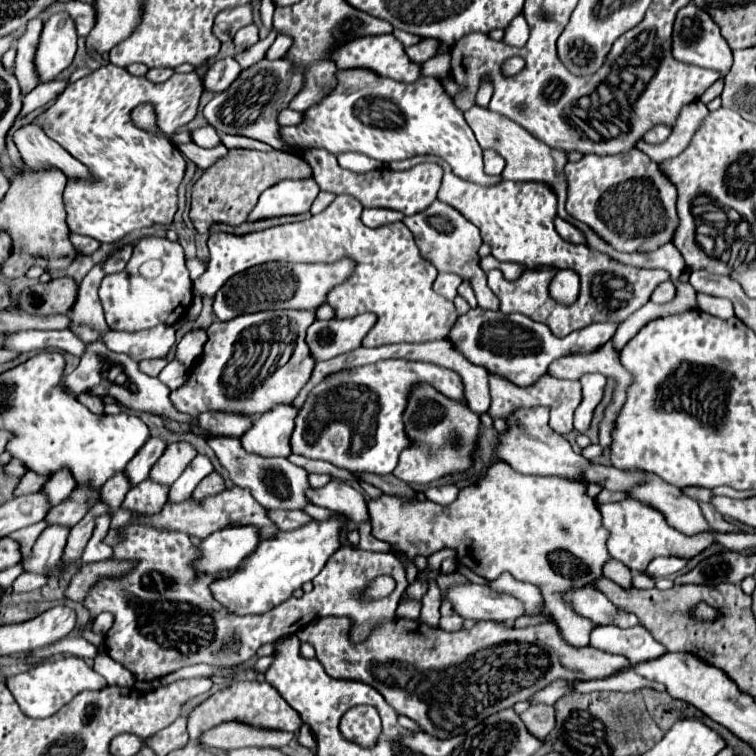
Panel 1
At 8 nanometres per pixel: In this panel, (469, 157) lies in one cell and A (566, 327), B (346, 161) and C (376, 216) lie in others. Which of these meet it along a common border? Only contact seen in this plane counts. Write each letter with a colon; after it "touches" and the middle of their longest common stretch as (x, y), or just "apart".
A: touches (453, 171)
B: touches (363, 154)
C: apart

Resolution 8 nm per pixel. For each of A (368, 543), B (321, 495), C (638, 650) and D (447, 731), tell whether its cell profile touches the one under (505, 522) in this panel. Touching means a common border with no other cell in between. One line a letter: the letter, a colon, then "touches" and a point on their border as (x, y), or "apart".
A: touches (387, 542)
B: touches (368, 511)
C: touches (588, 635)
D: touches (564, 639)

